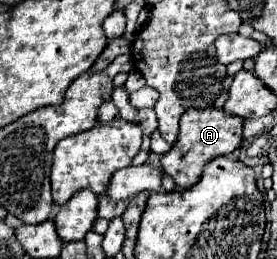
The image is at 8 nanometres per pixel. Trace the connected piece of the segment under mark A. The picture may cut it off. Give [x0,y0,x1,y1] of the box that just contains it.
[161,107,243,189]

